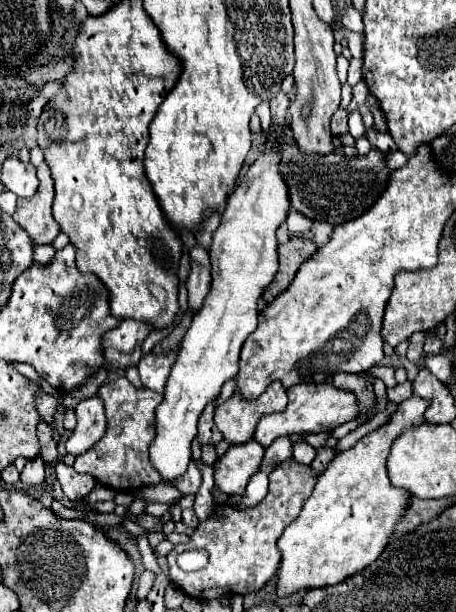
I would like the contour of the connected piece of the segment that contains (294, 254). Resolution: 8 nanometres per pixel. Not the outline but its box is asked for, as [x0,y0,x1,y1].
[264,238,316,304]

